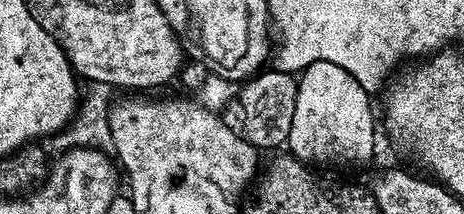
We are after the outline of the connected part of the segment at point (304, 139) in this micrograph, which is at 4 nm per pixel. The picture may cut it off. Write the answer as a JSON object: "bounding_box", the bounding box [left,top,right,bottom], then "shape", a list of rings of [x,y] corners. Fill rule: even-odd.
{"bounding_box":[288,61,377,167],"shape":[[[320,61],[300,70],[288,152],[310,167],[367,164],[377,145],[377,137],[373,134],[373,105],[369,97],[370,90],[343,71],[343,67],[335,67],[335,63]]]}

